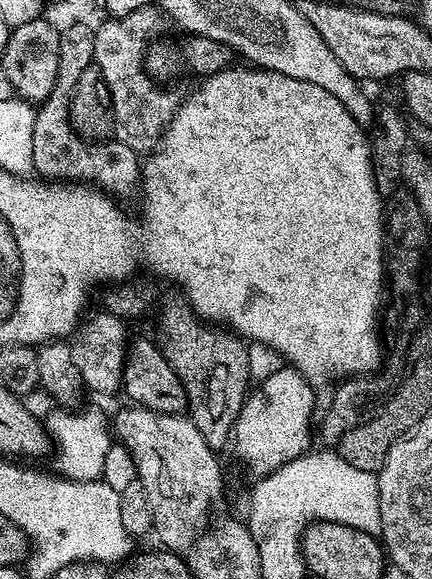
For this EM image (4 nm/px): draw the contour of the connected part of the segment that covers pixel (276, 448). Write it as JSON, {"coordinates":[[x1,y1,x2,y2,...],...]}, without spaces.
{"coordinates":[[282,365,277,373,260,380,248,392,234,422,231,443,237,446,238,457,249,466,253,477,270,475,283,464,310,450,309,422,313,419,313,391,314,384,305,376,300,375,294,367]]}

